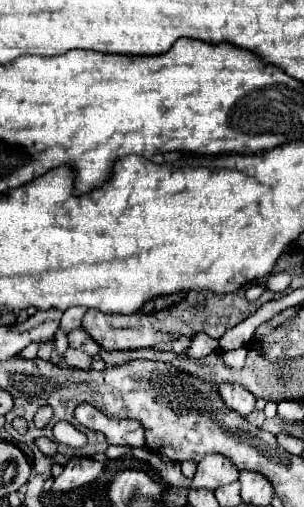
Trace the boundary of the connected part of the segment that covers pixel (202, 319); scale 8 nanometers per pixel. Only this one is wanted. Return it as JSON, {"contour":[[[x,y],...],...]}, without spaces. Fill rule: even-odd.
{"contour":[[[209,289],[189,291],[179,305],[171,305],[159,313],[133,313],[133,315],[105,315],[93,309],[93,339],[107,351],[127,351],[141,347],[155,347],[159,343],[175,341],[179,337],[191,337],[193,333],[207,333],[213,339],[219,339],[227,329],[233,329],[237,323],[253,315],[265,301],[279,299],[281,293],[265,291],[257,301],[247,301],[245,291],[235,293],[213,293]]]}

